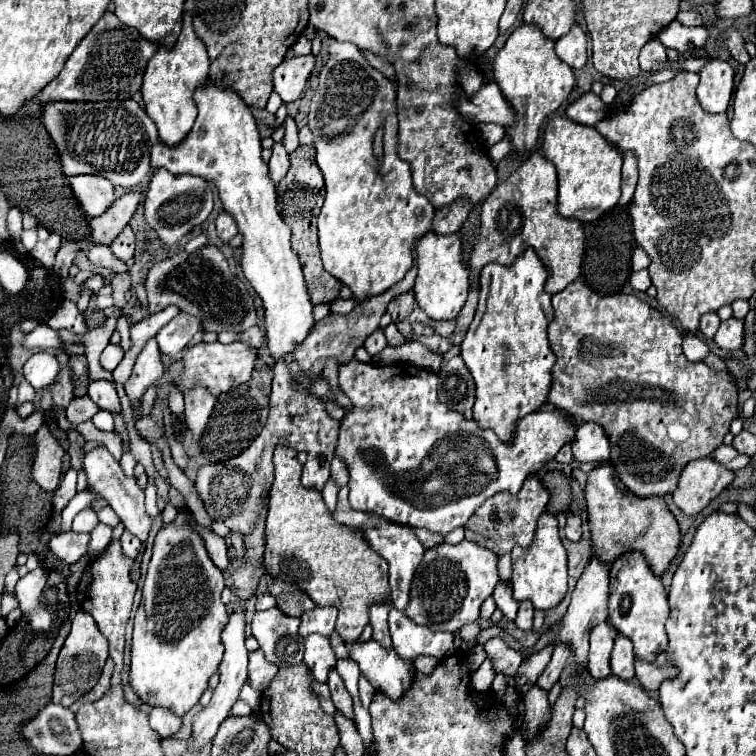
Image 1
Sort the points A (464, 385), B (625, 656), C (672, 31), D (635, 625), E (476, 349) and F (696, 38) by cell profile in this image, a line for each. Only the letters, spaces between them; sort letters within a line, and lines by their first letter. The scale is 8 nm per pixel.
A
B
C F
D
E

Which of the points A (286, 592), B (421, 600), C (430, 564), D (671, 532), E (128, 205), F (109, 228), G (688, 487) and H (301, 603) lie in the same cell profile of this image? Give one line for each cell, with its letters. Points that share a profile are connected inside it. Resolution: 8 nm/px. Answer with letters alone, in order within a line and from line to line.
A H
B C
D
E F
G

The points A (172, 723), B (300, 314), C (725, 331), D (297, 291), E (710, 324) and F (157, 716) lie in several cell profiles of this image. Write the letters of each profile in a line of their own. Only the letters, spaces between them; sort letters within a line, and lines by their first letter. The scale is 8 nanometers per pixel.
A F
B D
C
E

